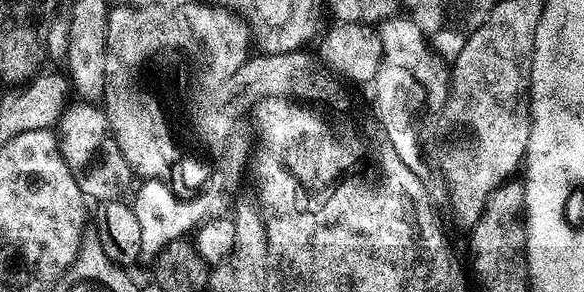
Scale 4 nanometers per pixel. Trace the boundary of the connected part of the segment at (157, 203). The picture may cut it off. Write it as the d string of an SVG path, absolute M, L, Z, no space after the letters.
M234 128L227 133L224 157L213 161L210 166L209 178L206 180L201 191L196 193L192 199L181 200L172 191L171 185L168 185L163 179L145 179L137 187L135 198L132 199L132 207L140 223L142 230L142 244L140 260L148 264L153 263L161 253L174 240L185 237L197 227L206 222L215 219L222 219L226 214L226 204L222 200L222 190L229 195L232 191L232 182L236 183L238 176L236 172L241 165L241 159L246 150L246 146L250 146L247 142L248 136L244 131L239 132Z

